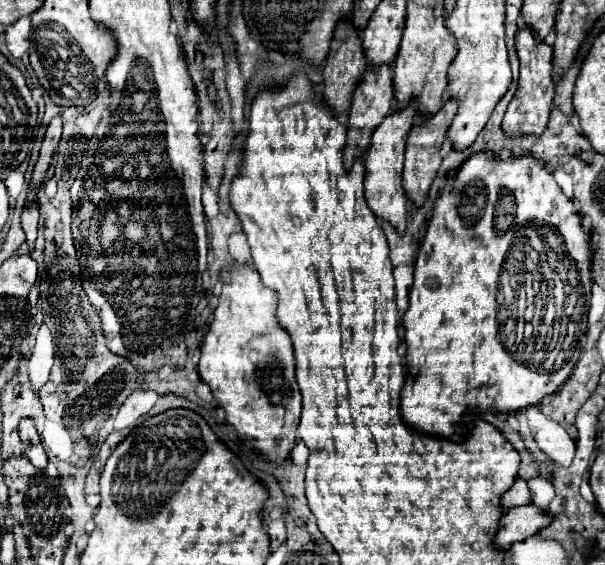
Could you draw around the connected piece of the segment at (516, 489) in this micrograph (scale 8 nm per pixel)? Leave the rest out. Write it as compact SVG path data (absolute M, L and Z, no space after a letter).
M516 479L512 489L504 493L502 507L504 509L512 509L512 507L518 507L518 505L528 505L530 501L532 501L532 493L530 493L526 481L524 479Z

